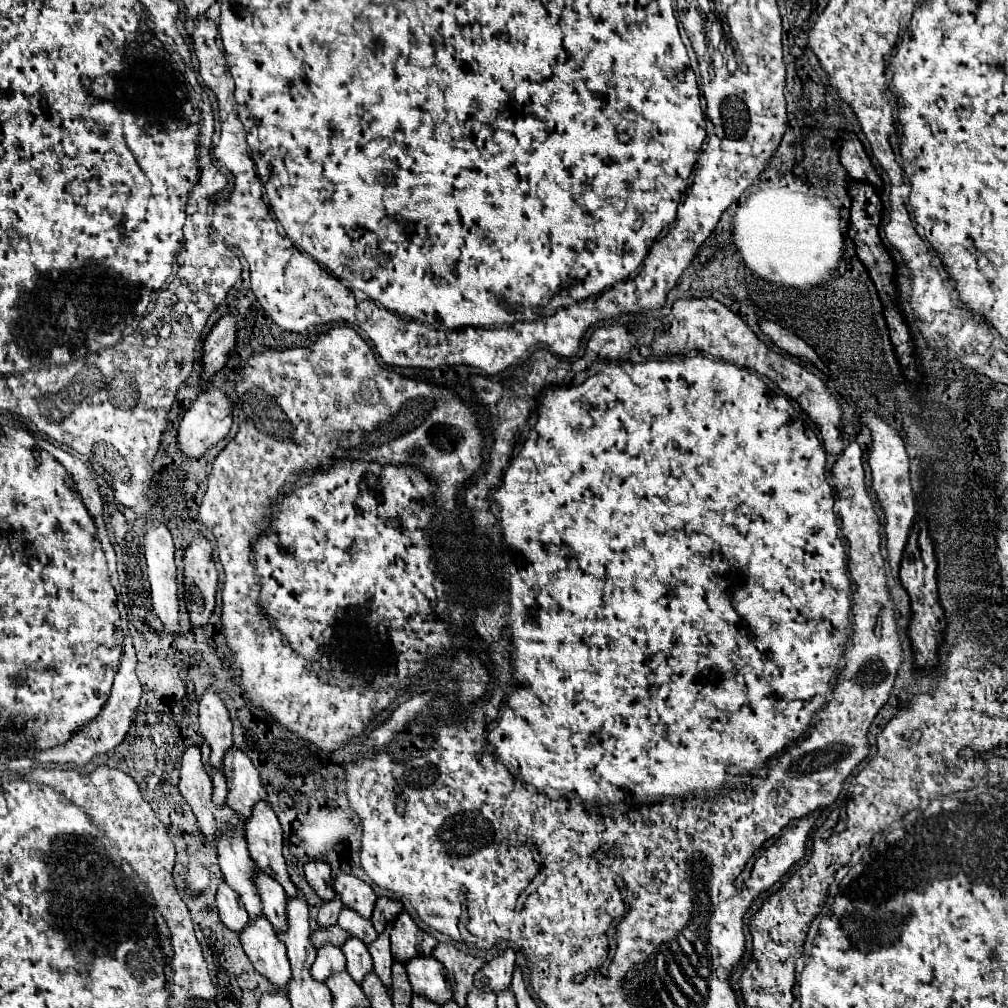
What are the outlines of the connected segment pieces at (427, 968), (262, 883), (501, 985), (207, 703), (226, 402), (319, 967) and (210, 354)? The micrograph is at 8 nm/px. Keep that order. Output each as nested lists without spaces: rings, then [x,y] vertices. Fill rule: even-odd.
[[[412,957],[406,961],[406,973],[412,983],[414,993],[426,995],[432,1001],[438,1001],[440,1005],[452,999],[452,985],[446,979],[446,973],[442,969],[442,963],[438,959],[424,957]]]
[[[256,867],[254,887],[258,889],[258,895],[262,899],[262,913],[270,919],[274,929],[286,929],[286,893],[282,885]]]
[[[506,949],[498,955],[494,955],[474,977],[474,985],[486,991],[500,991],[508,989],[510,979],[512,979],[512,969],[514,969],[516,953],[514,949]]]
[[[208,689],[202,695],[198,717],[200,717],[202,739],[212,749],[210,761],[214,767],[220,767],[224,753],[232,747],[232,721],[224,701],[214,689]]]
[[[204,389],[188,407],[178,427],[178,445],[188,457],[202,457],[210,447],[228,435],[232,427],[232,401],[222,389]]]
[[[328,943],[318,949],[318,957],[316,957],[310,973],[316,981],[326,981],[330,975],[342,971],[344,967],[346,967],[346,959],[344,959],[342,949]]]
[[[226,313],[206,337],[204,357],[202,357],[202,363],[204,363],[202,379],[204,381],[208,381],[210,375],[214,375],[226,365],[230,353],[236,347],[236,331],[238,331],[238,315]]]

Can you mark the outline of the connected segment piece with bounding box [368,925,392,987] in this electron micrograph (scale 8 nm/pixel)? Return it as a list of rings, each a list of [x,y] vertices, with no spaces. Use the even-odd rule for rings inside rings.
[[[386,925],[386,929],[378,935],[378,939],[368,945],[368,951],[370,951],[372,961],[374,961],[374,971],[384,981],[386,987],[390,987],[390,967],[392,967],[390,929],[392,929],[392,925]]]

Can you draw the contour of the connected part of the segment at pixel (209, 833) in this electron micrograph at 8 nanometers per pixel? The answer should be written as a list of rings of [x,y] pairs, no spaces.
[[[190,745],[182,753],[182,769],[180,769],[178,787],[180,787],[182,797],[188,801],[188,805],[194,811],[200,831],[210,841],[214,839],[214,831],[218,829],[218,825],[228,823],[228,821],[236,821],[236,811],[230,809],[226,803],[222,807],[214,805],[212,781],[206,775],[206,771],[202,769],[198,745]]]

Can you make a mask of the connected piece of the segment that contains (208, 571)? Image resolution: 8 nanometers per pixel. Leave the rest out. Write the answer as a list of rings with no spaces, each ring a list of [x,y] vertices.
[[[204,537],[202,541],[204,545],[196,545],[196,541],[192,539],[184,551],[184,603],[190,613],[192,625],[198,625],[198,623],[206,625],[216,605],[214,597],[216,597],[216,585],[218,585],[218,571],[212,561],[212,545],[206,545]]]

